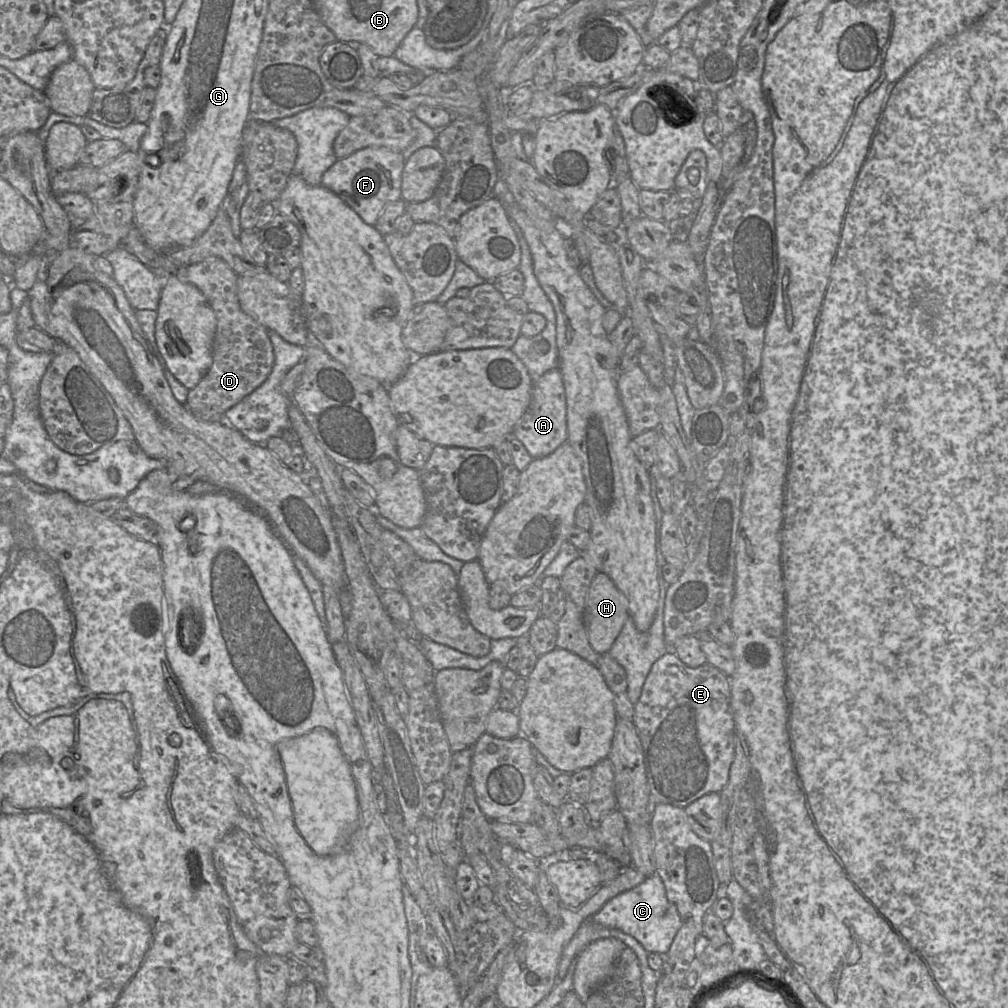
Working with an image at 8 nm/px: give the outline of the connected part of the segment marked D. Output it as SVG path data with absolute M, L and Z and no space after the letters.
M210 256L201 262L178 268L175 276L203 293L217 319L212 366L200 382L189 390L186 405L192 409L208 407L223 414L269 377L275 356L268 329L241 309L237 294L238 274L223 259Z

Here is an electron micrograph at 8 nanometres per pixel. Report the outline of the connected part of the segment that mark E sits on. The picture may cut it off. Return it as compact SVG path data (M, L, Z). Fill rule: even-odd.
M669 651L652 665L643 685L641 696L634 706L633 723L637 729L643 748L644 764L652 805L669 804L675 807L685 808L708 793L720 793L724 789L735 755L736 726L731 712L730 680L728 676L724 675L717 668L708 663L697 668L691 668L684 664L674 651Z

